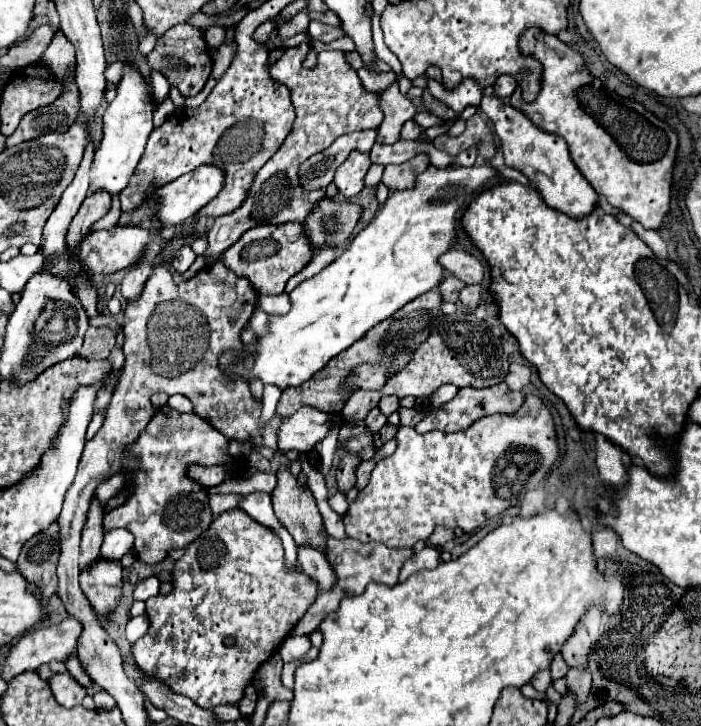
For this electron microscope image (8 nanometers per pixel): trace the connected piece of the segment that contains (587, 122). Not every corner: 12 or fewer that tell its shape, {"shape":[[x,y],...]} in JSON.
{"shape":[[526,30],[542,90],[510,106],[564,138],[614,208],[660,230],[676,130]]}

